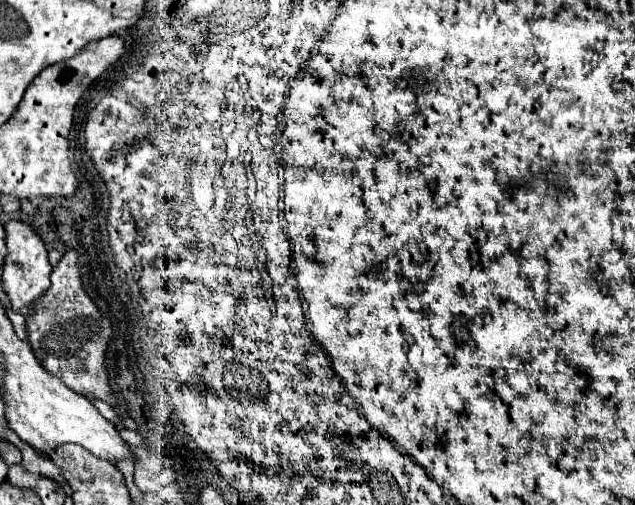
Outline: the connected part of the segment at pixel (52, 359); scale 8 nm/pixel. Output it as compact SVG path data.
M72 248L52 270L50 288L42 294L38 302L34 302L32 314L26 318L28 344L36 360L42 364L42 368L46 368L52 376L58 376L62 382L66 382L68 388L88 398L116 406L120 392L110 386L110 376L106 368L106 352L114 332L114 324L110 322L108 316L100 312L100 308L88 296L80 280L78 258L80 252Z

